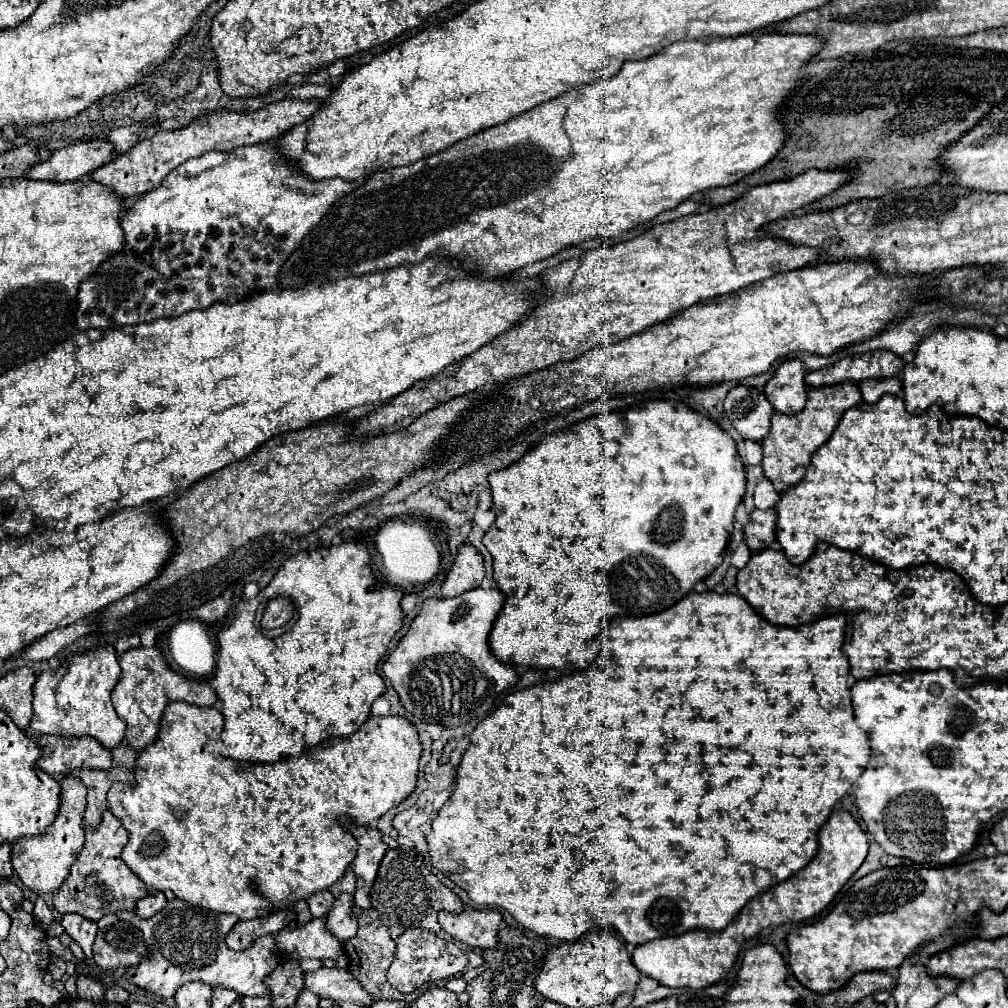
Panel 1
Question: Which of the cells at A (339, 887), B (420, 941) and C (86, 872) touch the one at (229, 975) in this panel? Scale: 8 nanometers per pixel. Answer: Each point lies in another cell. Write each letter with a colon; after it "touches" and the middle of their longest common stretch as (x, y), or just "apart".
A: apart
B: apart
C: touches (124, 910)

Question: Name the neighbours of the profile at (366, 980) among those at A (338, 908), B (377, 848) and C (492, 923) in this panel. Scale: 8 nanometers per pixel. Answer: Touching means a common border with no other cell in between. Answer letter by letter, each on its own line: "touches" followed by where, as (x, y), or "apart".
A: touches (357, 924)
B: touches (372, 884)
C: touches (445, 930)

